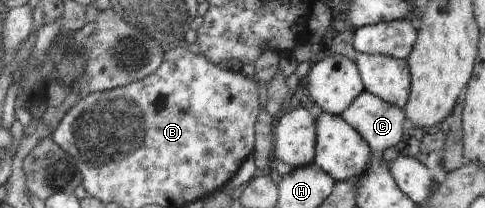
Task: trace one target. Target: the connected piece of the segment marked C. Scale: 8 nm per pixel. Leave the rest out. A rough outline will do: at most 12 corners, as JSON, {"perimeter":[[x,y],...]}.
{"perimeter":[[367,91],[340,116],[374,155],[402,140],[403,109]]}

